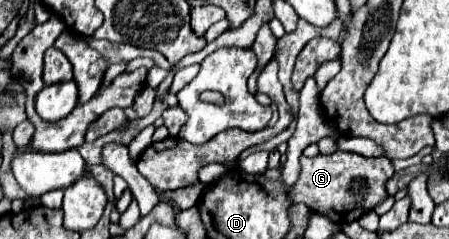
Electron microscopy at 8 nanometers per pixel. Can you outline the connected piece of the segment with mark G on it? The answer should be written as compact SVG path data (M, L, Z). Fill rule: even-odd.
M335 151L331 155L317 155L317 157L301 157L301 175L297 185L293 187L293 201L305 203L311 211L329 217L333 223L351 223L357 221L363 213L371 211L381 199L387 197L385 181L393 175L393 163L387 157L367 159L357 153ZM353 181L365 181L365 193L353 193Z

